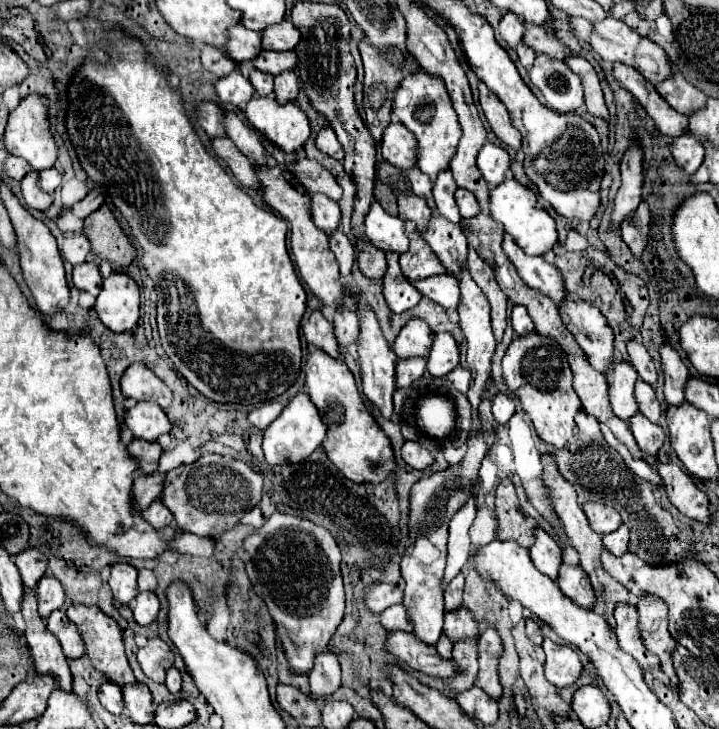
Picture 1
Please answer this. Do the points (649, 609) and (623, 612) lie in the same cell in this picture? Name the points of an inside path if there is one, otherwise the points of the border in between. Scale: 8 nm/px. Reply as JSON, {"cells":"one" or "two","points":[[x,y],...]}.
{"cells":"two","points":[[635,602],[639,613],[639,628],[641,629],[644,643],[648,651],[658,656],[659,667]]}

